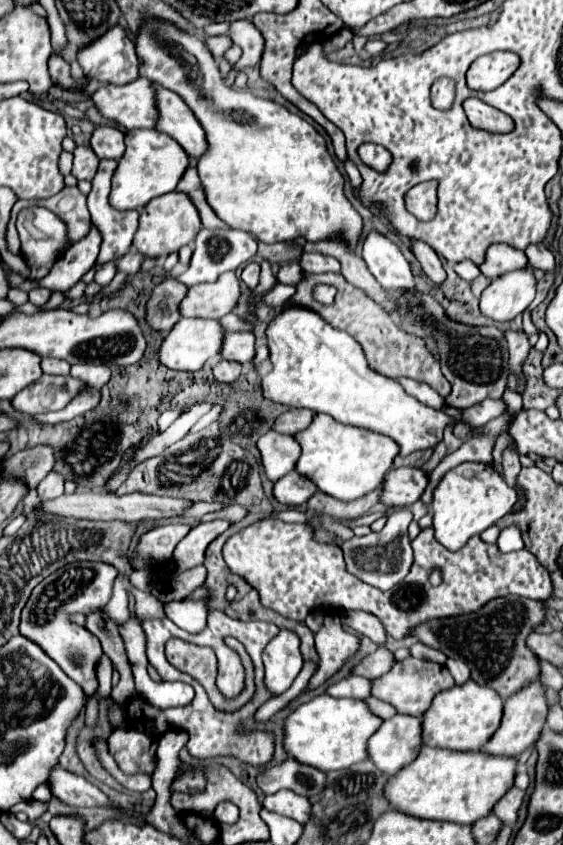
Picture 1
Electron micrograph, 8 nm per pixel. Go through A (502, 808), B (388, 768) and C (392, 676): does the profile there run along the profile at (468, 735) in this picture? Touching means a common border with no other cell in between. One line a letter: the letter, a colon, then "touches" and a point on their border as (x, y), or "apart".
A: apart
B: touches (420, 731)
C: touches (433, 698)

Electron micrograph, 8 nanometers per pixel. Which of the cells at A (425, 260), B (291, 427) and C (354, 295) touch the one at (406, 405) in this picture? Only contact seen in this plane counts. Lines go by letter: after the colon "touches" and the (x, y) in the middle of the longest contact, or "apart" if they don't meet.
A: apart
B: touches (303, 408)
C: touches (349, 335)

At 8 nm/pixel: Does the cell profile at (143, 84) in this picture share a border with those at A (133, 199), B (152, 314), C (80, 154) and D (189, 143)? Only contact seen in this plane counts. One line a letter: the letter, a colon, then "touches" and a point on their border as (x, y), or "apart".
A: touches (141, 128)
B: apart
C: apart
D: touches (155, 105)

